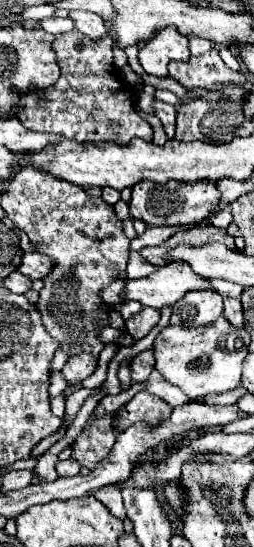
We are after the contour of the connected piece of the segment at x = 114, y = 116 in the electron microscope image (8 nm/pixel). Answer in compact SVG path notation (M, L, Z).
M79 30L59 34L53 42L53 50L57 54L61 78L55 82L55 86L39 94L21 96L19 104L23 110L19 110L17 118L23 120L25 128L35 132L59 132L65 138L81 143L117 142L127 145L133 138L151 140L153 128L145 124L139 114L135 114L137 96L133 94L133 88L111 74L111 44L113 42L109 36L95 42Z

